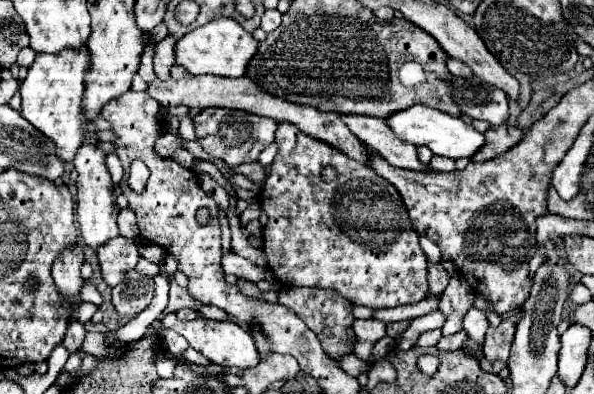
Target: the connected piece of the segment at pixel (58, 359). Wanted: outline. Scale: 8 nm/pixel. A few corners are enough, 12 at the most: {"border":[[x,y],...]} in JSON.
{"border":[[64,345],[50,353],[48,375],[58,377],[68,359]]}

